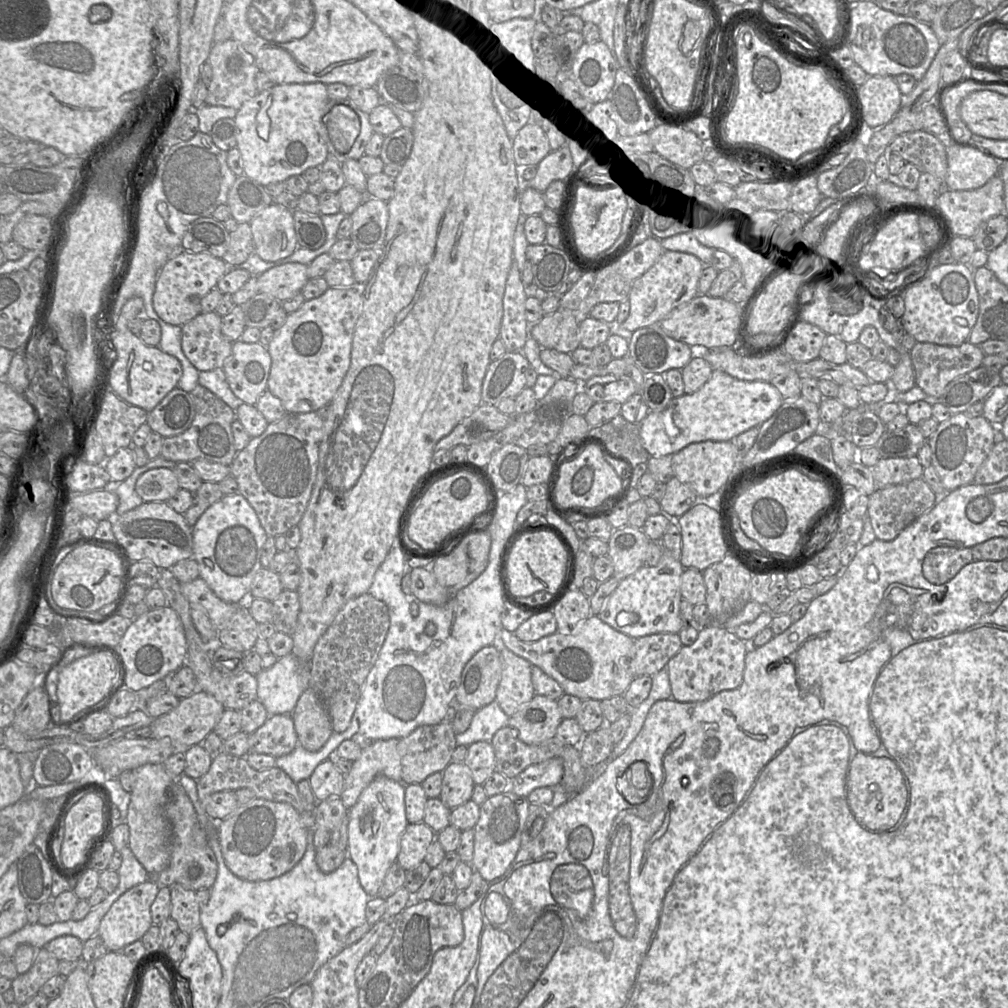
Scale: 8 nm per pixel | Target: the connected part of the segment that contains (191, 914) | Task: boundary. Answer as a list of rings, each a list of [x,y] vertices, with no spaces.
[[[171,885],[171,912],[179,930],[191,934],[200,927],[200,907],[196,900],[196,891],[184,888],[182,885]]]

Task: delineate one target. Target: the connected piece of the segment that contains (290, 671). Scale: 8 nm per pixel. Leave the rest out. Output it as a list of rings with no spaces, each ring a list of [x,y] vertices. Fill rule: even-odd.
[[[292,653],[279,658],[277,662],[268,669],[263,669],[256,675],[257,700],[267,710],[269,716],[278,714],[292,715],[301,694],[310,687],[309,663],[302,662]]]

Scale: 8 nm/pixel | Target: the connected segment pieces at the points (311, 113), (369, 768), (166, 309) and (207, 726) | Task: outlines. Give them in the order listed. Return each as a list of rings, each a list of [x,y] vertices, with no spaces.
[[[321,82],[276,84],[257,93],[237,110],[237,148],[243,161],[244,174],[261,185],[284,182],[291,176],[301,175],[308,168],[320,167],[328,157],[327,146],[320,135],[322,110],[329,100],[327,85]]]
[[[397,738],[376,740],[368,748],[362,749],[344,780],[340,797],[347,809],[355,805],[362,791],[377,776],[401,781],[402,766],[397,750],[399,741]]]
[[[183,249],[170,257],[156,279],[153,307],[157,315],[168,324],[183,326],[201,314],[202,299],[226,274],[226,263],[208,253],[192,253]]]
[[[197,691],[181,699],[179,705],[170,712],[155,718],[150,725],[151,737],[156,739],[169,737],[185,748],[200,744],[214,730],[225,710],[225,707],[213,695]]]

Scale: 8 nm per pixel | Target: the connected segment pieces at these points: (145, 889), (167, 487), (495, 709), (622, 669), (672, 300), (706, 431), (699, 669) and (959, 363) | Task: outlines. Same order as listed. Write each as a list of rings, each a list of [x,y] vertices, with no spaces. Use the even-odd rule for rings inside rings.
[[[154,879],[136,885],[123,893],[102,918],[97,935],[101,937],[108,951],[122,951],[127,945],[141,940],[153,925],[151,905],[159,892],[159,885]]]
[[[153,468],[136,481],[135,491],[143,502],[168,501],[179,491],[179,483],[173,469]]]
[[[496,700],[477,710],[469,728],[456,735],[457,746],[469,746],[478,741],[491,742],[494,734],[508,726],[509,716],[500,708]]]
[[[591,614],[572,629],[558,629],[534,642],[522,641],[514,632],[502,627],[499,640],[513,653],[555,679],[566,694],[581,700],[604,700],[623,695],[634,679],[631,663],[635,657],[635,639],[614,629],[598,615]]]
[[[664,251],[657,262],[632,283],[629,292],[630,312],[620,327],[635,331],[659,323],[675,308],[698,294],[698,281],[704,264],[694,255],[677,251]]]
[[[713,370],[709,380],[693,394],[673,397],[663,410],[649,411],[639,424],[640,438],[651,457],[673,455],[691,443],[731,441],[750,428],[760,427],[783,401],[770,382],[739,380]]]
[[[710,623],[700,628],[696,641],[688,646],[682,645],[666,665],[672,689],[671,700],[702,702],[718,693],[737,688],[743,679],[748,649],[749,643],[721,624]]]
[[[968,340],[958,346],[916,341],[909,353],[916,385],[935,398],[939,398],[943,394],[951,381],[981,366],[985,356],[980,346],[970,343]]]

